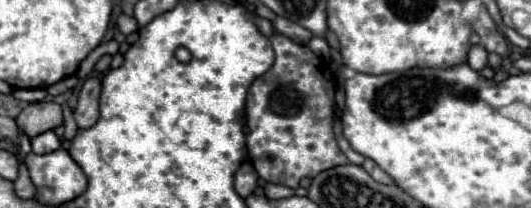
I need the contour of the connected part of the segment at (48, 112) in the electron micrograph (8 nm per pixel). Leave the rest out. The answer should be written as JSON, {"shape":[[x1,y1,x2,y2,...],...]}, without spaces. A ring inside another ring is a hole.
{"shape":[[37,102,29,104,19,116,17,116,19,128,27,132,31,138,45,132,53,130,63,124,63,110,55,102]]}

